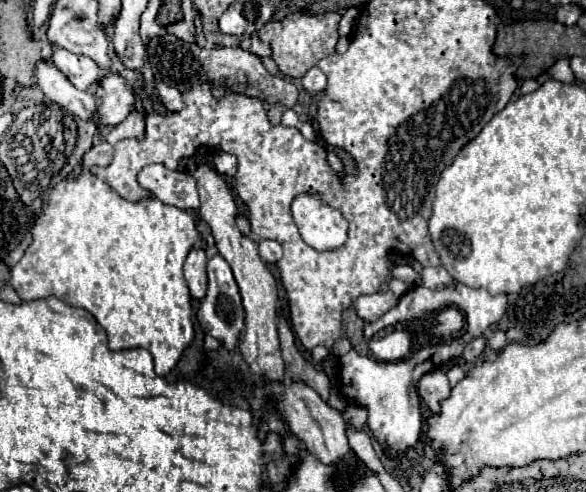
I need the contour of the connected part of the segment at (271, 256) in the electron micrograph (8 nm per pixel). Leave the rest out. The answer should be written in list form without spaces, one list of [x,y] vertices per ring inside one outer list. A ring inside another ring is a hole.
[[[261,241],[259,255],[265,263],[277,263],[281,257],[281,245],[277,241]]]

